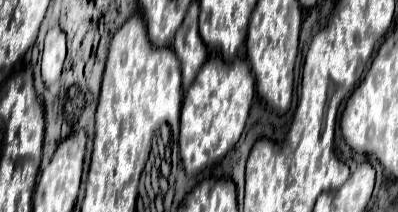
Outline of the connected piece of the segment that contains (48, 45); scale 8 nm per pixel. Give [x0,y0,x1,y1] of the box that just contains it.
[42,25,66,87]

